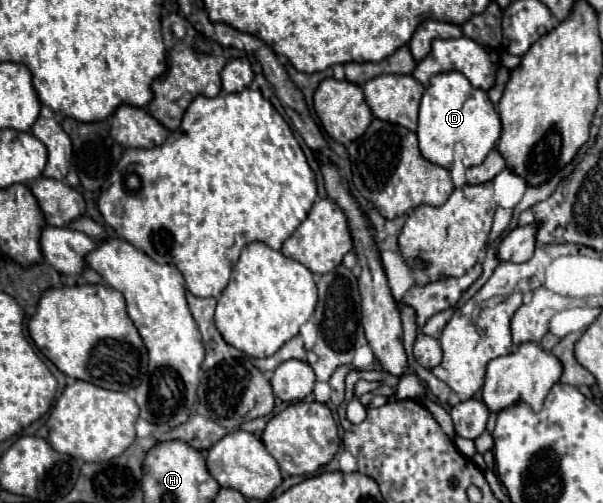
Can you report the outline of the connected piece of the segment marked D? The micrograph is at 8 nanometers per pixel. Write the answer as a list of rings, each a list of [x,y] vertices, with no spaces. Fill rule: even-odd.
[[[452,70],[444,74],[436,74],[430,78],[428,88],[424,90],[420,102],[420,116],[418,116],[418,142],[420,152],[426,160],[450,168],[454,160],[454,146],[460,142],[464,146],[464,166],[480,164],[488,152],[496,146],[500,138],[502,126],[500,116],[496,114],[488,94],[484,90],[476,90],[464,74]]]

